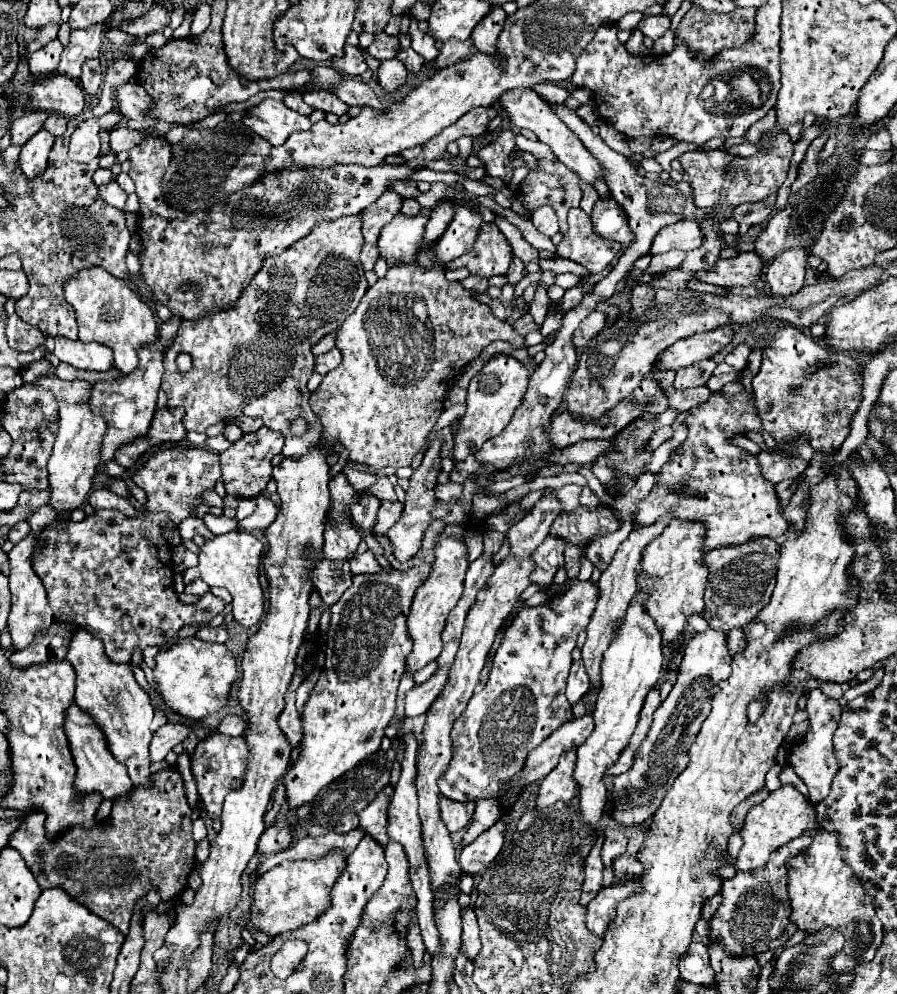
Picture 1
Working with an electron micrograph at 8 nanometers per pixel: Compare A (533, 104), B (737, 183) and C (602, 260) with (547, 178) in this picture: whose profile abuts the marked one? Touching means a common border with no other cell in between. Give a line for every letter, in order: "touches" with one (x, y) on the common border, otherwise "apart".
A: touches (569, 168)
B: apart
C: touches (567, 218)

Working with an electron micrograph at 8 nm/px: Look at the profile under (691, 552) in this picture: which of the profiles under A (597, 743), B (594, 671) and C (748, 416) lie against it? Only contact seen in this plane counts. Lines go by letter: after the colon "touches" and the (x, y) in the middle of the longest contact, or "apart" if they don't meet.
A: touches (651, 617)
B: touches (649, 543)
C: touches (699, 524)

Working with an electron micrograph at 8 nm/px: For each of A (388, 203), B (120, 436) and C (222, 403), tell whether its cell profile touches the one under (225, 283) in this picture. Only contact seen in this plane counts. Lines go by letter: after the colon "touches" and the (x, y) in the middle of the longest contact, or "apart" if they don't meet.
A: touches (374, 200)
B: touches (180, 314)
C: touches (271, 255)

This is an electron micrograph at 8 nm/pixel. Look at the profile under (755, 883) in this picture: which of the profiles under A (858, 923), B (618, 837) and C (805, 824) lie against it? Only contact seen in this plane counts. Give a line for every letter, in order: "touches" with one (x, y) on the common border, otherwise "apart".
A: touches (788, 878)
B: apart
C: touches (773, 851)

